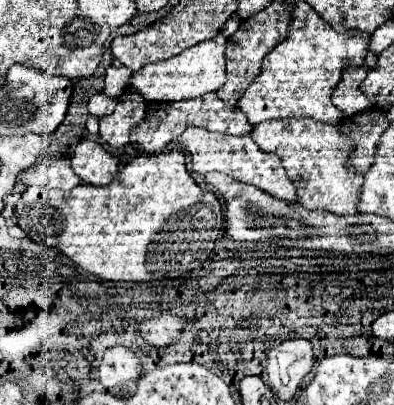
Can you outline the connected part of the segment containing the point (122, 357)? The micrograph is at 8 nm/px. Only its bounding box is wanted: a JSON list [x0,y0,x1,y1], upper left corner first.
[99,345,141,389]

